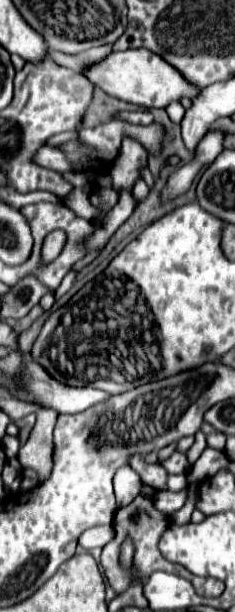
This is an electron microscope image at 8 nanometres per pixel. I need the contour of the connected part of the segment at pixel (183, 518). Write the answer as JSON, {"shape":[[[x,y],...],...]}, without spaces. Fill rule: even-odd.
{"shape":[[[192,485],[192,487],[190,487],[190,493],[188,493],[188,503],[186,503],[180,511],[176,511],[176,513],[172,515],[172,521],[174,521],[174,523],[178,523],[178,525],[186,525],[186,523],[190,523],[190,515],[192,515],[192,511],[194,511],[196,493],[198,493],[198,487]]]}

